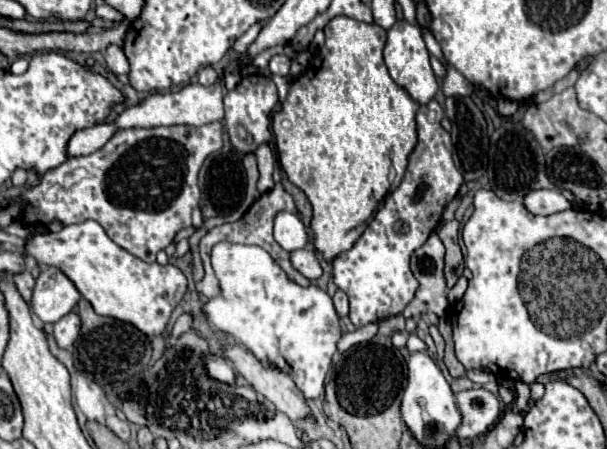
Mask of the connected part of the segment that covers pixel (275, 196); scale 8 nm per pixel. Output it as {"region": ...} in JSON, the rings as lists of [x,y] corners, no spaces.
{"region":[[[276,183],[276,187],[274,187],[272,191],[266,191],[266,193],[262,193],[262,195],[256,199],[256,203],[254,203],[254,205],[246,211],[246,215],[242,217],[242,221],[238,221],[238,223],[226,223],[226,225],[220,225],[220,227],[210,229],[210,231],[200,239],[200,257],[202,257],[206,275],[204,275],[202,281],[196,283],[198,293],[202,293],[202,295],[206,295],[206,297],[216,297],[216,295],[220,293],[220,285],[218,285],[218,281],[216,281],[216,275],[214,275],[212,267],[210,267],[210,251],[212,251],[212,247],[214,247],[216,243],[220,243],[220,241],[258,245],[258,247],[266,249],[266,251],[272,255],[272,259],[286,271],[286,275],[288,275],[294,283],[300,283],[302,287],[308,287],[310,281],[308,281],[302,273],[298,273],[298,271],[294,269],[294,265],[292,265],[292,261],[290,261],[290,253],[284,251],[284,249],[274,241],[274,237],[272,237],[272,221],[274,221],[274,215],[276,215],[278,211],[284,211],[284,209],[286,209],[286,211],[296,211],[296,205],[294,205],[292,195],[288,195],[288,191],[286,191],[280,183]]]}

